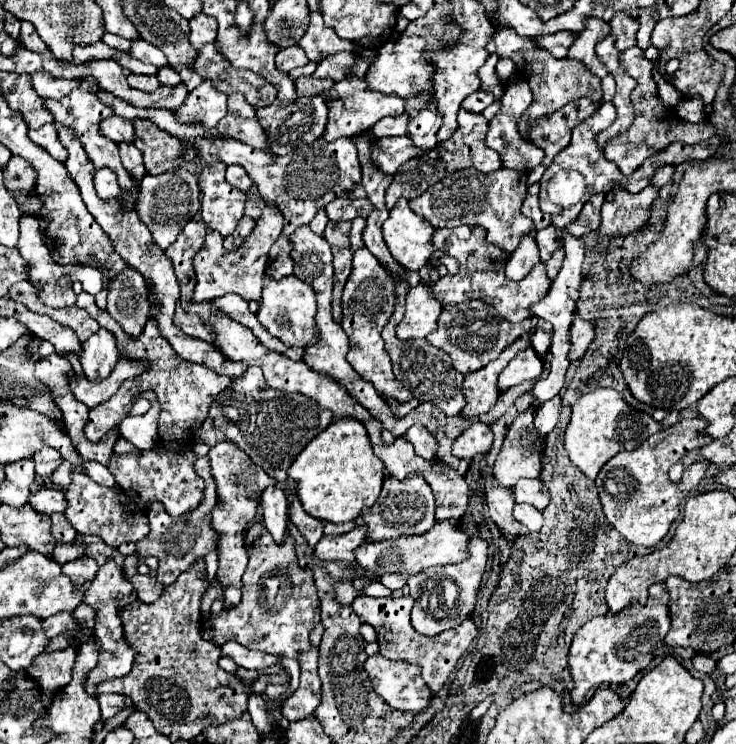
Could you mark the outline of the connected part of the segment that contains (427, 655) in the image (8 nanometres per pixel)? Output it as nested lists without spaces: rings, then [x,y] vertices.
[[[402,595],[398,599],[392,599],[392,597],[380,597],[380,599],[356,597],[356,601],[352,603],[356,615],[364,623],[368,623],[376,629],[380,653],[392,661],[406,661],[406,663],[420,665],[422,673],[424,673],[424,681],[428,683],[432,695],[436,695],[442,689],[442,685],[448,681],[458,659],[466,653],[468,645],[476,639],[476,625],[472,619],[466,619],[456,629],[440,633],[438,637],[418,635],[410,625],[410,605],[412,605],[410,595]]]

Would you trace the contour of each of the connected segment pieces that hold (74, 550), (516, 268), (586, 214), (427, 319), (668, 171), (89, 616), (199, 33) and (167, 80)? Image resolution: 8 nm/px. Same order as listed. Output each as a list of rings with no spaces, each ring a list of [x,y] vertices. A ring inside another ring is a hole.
[[[72,541],[72,543],[56,545],[52,557],[54,557],[54,561],[58,561],[62,565],[66,561],[74,561],[78,557],[84,557],[84,551],[82,551],[82,545],[78,545],[78,541]]]
[[[526,235],[526,237],[522,237],[518,249],[508,255],[506,277],[510,277],[510,281],[520,281],[522,277],[526,277],[530,273],[530,269],[536,263],[540,263],[536,241],[532,235]]]
[[[606,193],[590,197],[590,201],[580,211],[578,219],[568,227],[568,233],[572,233],[574,237],[582,237],[586,233],[596,231],[600,227],[600,207],[606,199],[610,199],[610,195],[606,195]]]
[[[416,285],[406,297],[404,319],[396,327],[398,339],[418,339],[428,337],[436,331],[436,321],[442,313],[440,301],[432,295],[426,285]]]
[[[666,165],[666,167],[660,167],[660,169],[656,171],[656,175],[654,175],[654,181],[652,181],[652,185],[654,185],[654,187],[660,187],[660,185],[664,185],[664,183],[668,183],[668,181],[672,179],[672,175],[674,175],[674,167],[670,167],[670,165]]]
[[[86,603],[78,605],[78,609],[74,611],[74,617],[80,623],[80,627],[84,627],[84,629],[92,629],[96,623],[96,611]]]
[[[198,13],[192,21],[190,21],[190,43],[194,49],[200,49],[204,43],[210,43],[216,39],[216,31],[218,31],[218,23],[214,17],[206,15],[206,13]]]
[[[166,67],[166,69],[160,69],[160,73],[158,73],[158,81],[160,81],[160,85],[174,87],[174,85],[180,83],[180,77],[178,77],[178,73],[174,73],[172,67]]]

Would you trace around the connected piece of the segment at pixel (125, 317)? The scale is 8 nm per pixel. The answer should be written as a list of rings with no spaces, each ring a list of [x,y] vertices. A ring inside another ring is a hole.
[[[134,267],[110,283],[108,311],[126,335],[136,339],[142,333],[150,315],[150,301],[146,301],[146,281]]]

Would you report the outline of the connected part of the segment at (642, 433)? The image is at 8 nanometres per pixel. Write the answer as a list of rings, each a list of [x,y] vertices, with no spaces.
[[[594,389],[582,395],[572,405],[572,419],[564,433],[564,449],[570,461],[590,479],[596,479],[598,471],[620,451],[632,451],[642,445],[650,435],[658,433],[660,425],[646,413],[636,413],[614,389]]]

